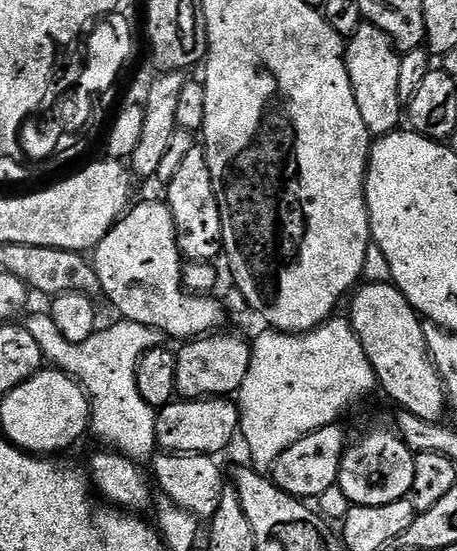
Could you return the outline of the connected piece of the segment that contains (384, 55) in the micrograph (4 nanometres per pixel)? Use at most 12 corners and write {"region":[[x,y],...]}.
{"region":[[363,24],[346,42],[356,108],[371,135],[404,122],[402,54]]}

